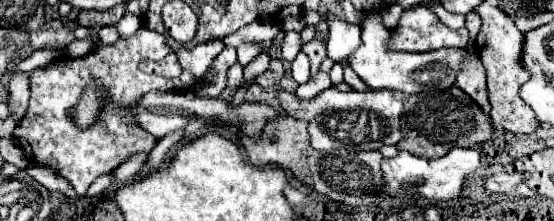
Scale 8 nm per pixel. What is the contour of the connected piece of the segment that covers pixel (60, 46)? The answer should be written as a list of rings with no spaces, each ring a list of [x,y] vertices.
[[[48,20],[44,24],[44,30],[36,30],[30,34],[32,48],[42,50],[42,48],[54,48],[54,50],[64,50],[72,40],[74,40],[74,30],[78,28],[78,20],[62,22],[62,20]]]

